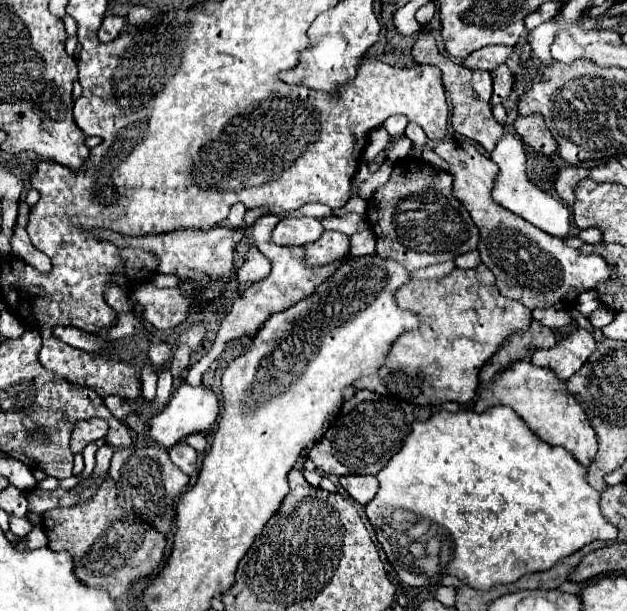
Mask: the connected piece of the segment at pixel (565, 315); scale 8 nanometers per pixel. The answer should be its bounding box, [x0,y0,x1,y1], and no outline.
[533,309,573,329]

